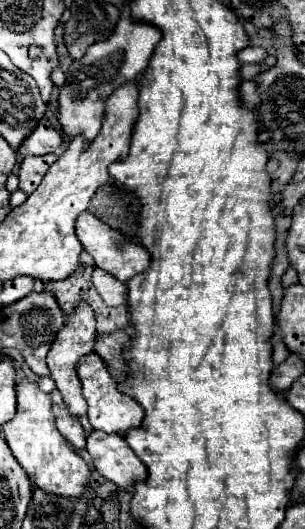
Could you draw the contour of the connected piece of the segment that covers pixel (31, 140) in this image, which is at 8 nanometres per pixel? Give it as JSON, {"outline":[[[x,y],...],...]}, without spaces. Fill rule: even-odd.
{"outline":[[[42,119],[32,131],[32,135],[24,141],[24,149],[30,155],[46,155],[46,153],[56,153],[62,147],[62,135],[56,131],[48,119]]]}

